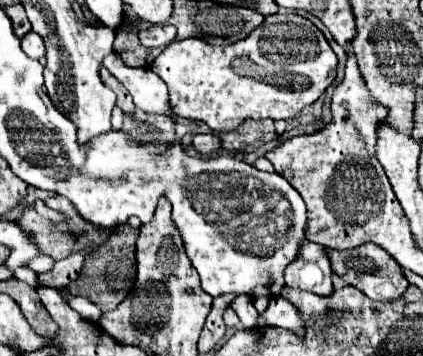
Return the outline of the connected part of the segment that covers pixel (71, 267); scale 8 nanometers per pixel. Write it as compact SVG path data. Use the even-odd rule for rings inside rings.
M87 248L83 252L77 252L77 254L71 254L69 258L65 260L59 260L55 262L55 266L49 270L49 272L43 272L43 274L37 274L39 278L39 286L51 286L51 288L65 288L69 282L77 280L79 278L79 272L81 272L81 266L83 266L83 260L87 254L95 252L97 248Z

